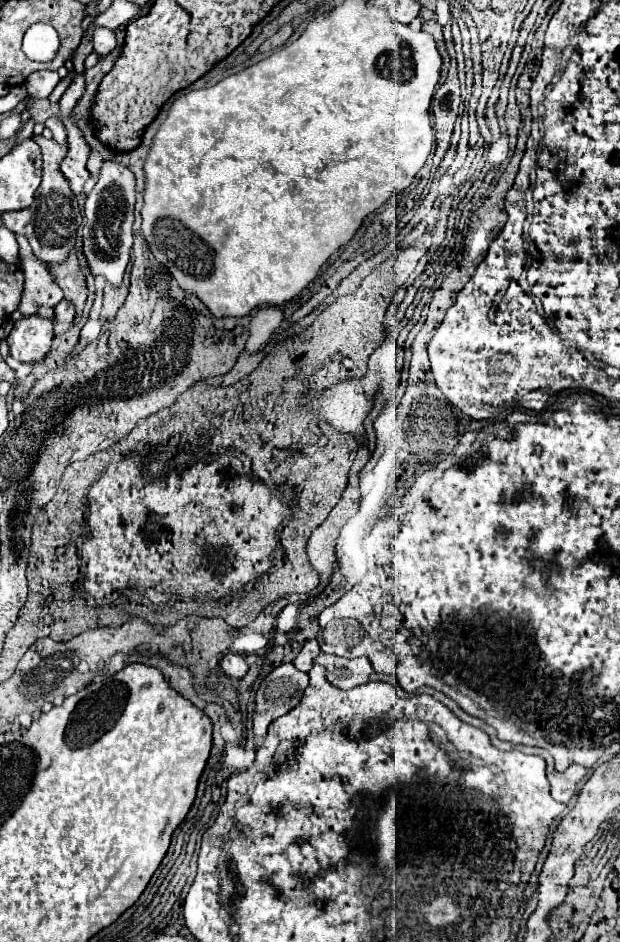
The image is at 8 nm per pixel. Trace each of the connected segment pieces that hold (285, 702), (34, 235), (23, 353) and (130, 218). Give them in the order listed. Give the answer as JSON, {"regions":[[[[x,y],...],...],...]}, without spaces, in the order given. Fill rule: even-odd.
{"regions":[[[[282,664],[274,668],[260,684],[256,692],[256,710],[252,718],[252,730],[258,742],[266,736],[266,728],[276,718],[290,712],[308,686],[308,674],[294,668],[294,664]]],[[[32,136],[32,140],[36,140],[36,144],[40,146],[40,152],[42,152],[42,162],[44,162],[42,164],[44,166],[42,184],[36,190],[36,198],[34,198],[32,206],[18,210],[18,212],[6,212],[6,214],[2,214],[2,220],[8,230],[22,234],[30,242],[36,258],[40,258],[42,262],[60,264],[68,258],[68,252],[76,244],[76,230],[82,224],[82,214],[80,214],[78,200],[68,186],[68,180],[60,172],[60,162],[66,156],[66,146],[58,144],[52,138],[48,140],[44,136]]],[[[26,316],[14,324],[6,340],[10,344],[12,358],[18,362],[38,362],[50,352],[52,338],[52,320],[42,316]]],[[[106,160],[100,168],[98,182],[86,198],[84,214],[84,256],[94,276],[104,276],[114,286],[122,284],[124,270],[130,262],[132,252],[132,224],[134,224],[134,204],[136,204],[136,178],[134,174],[114,160]]]]}

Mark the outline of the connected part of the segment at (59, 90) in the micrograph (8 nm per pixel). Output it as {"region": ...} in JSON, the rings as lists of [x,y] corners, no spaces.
{"region":[[[68,72],[68,75],[64,79],[60,80],[56,88],[53,90],[52,94],[48,97],[50,102],[57,103],[60,100],[61,96],[70,85],[74,74],[75,72]]]}

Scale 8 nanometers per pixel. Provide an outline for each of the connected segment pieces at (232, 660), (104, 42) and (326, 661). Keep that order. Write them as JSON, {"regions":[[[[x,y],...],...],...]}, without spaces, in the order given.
{"regions":[[[[226,654],[222,660],[220,660],[220,668],[224,672],[224,676],[228,678],[234,678],[234,680],[240,680],[246,676],[248,672],[248,664],[242,656],[236,656],[236,654]]],[[[96,28],[94,38],[92,38],[92,44],[94,44],[94,52],[100,58],[106,58],[114,50],[116,38],[114,38],[114,32],[112,30],[106,30],[106,28],[102,28],[102,30],[104,30],[104,34],[100,34],[100,28]]],[[[320,654],[314,658],[314,664],[324,666],[328,682],[332,682],[332,686],[336,688],[350,690],[366,684],[366,658],[346,660],[332,654]]]]}

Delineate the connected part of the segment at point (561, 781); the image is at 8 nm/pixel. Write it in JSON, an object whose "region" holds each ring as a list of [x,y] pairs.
{"region":[[[542,750],[542,758],[546,758],[546,764],[548,764],[546,766],[546,772],[548,772],[546,776],[548,776],[548,782],[550,782],[552,798],[556,802],[564,802],[566,804],[574,796],[578,782],[586,776],[586,768],[574,764],[566,772],[556,772],[554,770],[554,760],[552,760],[552,756],[546,750]]]}

